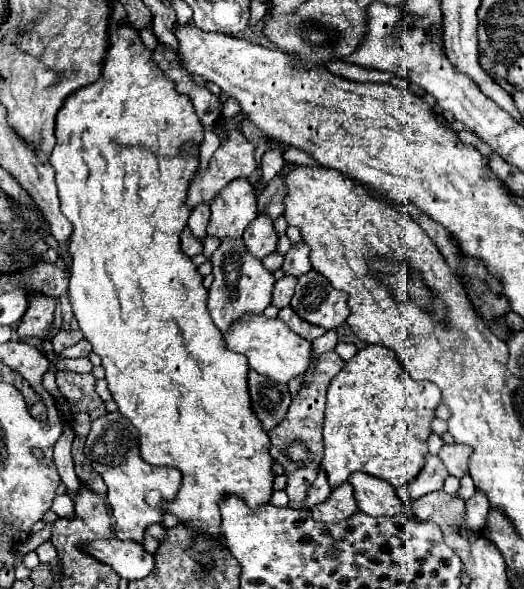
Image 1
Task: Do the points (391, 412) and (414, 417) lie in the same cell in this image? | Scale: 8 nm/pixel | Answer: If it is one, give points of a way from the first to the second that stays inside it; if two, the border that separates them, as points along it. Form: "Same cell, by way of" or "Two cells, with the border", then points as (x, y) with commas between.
Same cell, by way of (403, 414)

